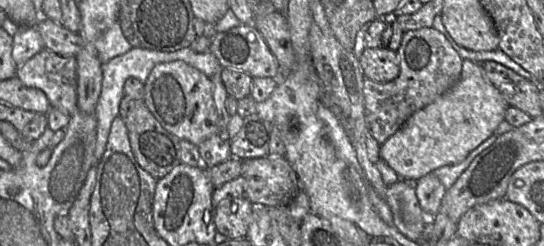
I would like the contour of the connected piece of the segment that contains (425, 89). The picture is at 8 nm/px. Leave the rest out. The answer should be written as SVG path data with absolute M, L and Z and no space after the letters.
M433 27L406 31L396 51L400 61L398 77L379 83L365 77L364 116L371 135L383 144L416 111L434 102L460 78L463 59L447 38Z

